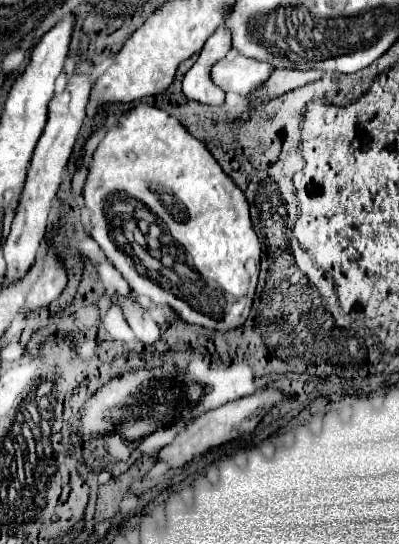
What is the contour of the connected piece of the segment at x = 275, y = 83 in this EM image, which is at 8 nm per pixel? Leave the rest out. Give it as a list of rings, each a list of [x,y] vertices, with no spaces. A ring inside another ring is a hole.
[[[276,69],[264,87],[274,97],[274,95],[282,95],[286,91],[298,89],[306,83],[318,81],[318,79],[322,79],[322,75],[324,73],[320,73],[320,71],[308,71],[308,69],[304,69],[304,71],[300,71],[300,69]]]

